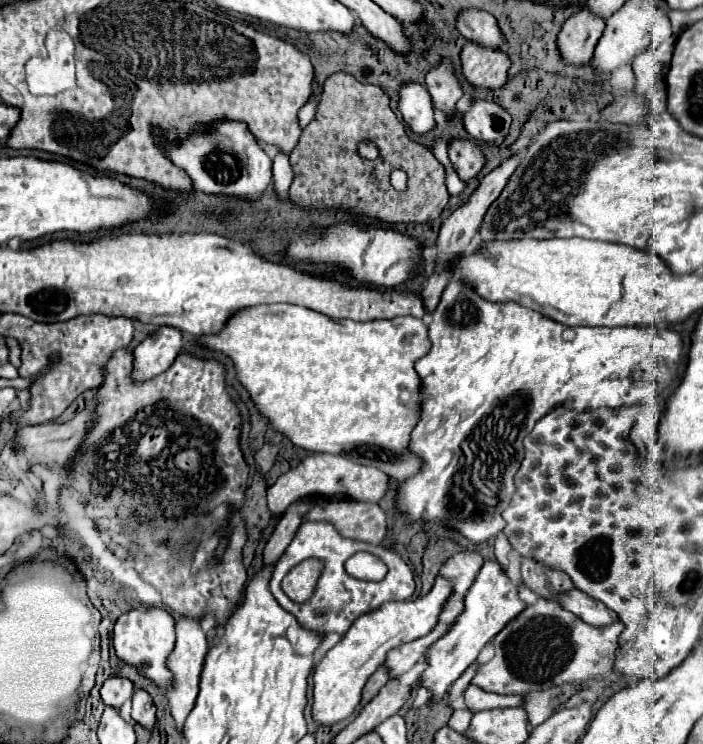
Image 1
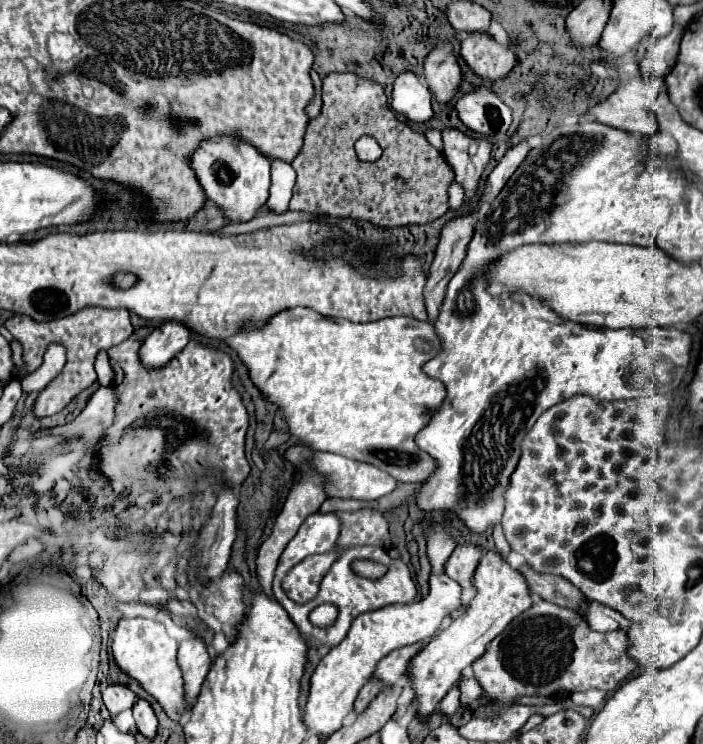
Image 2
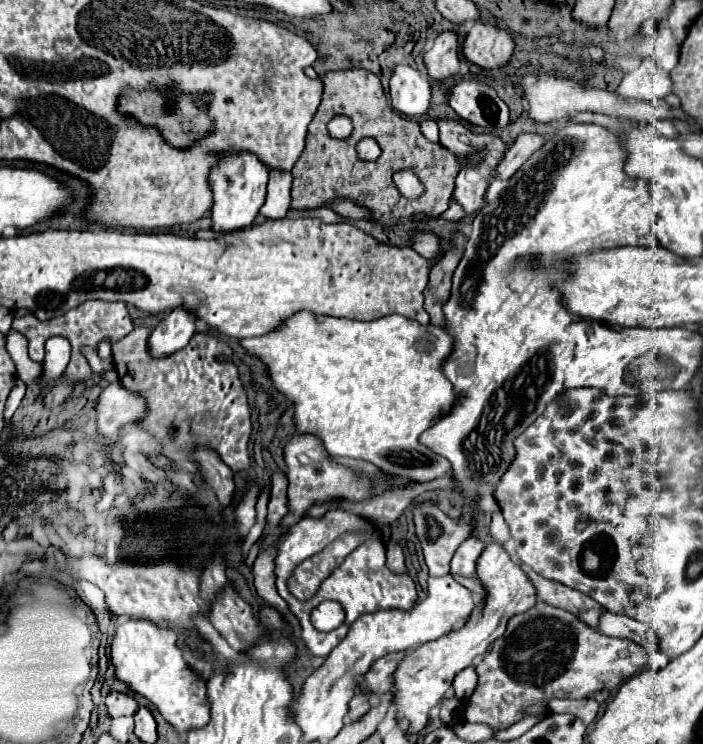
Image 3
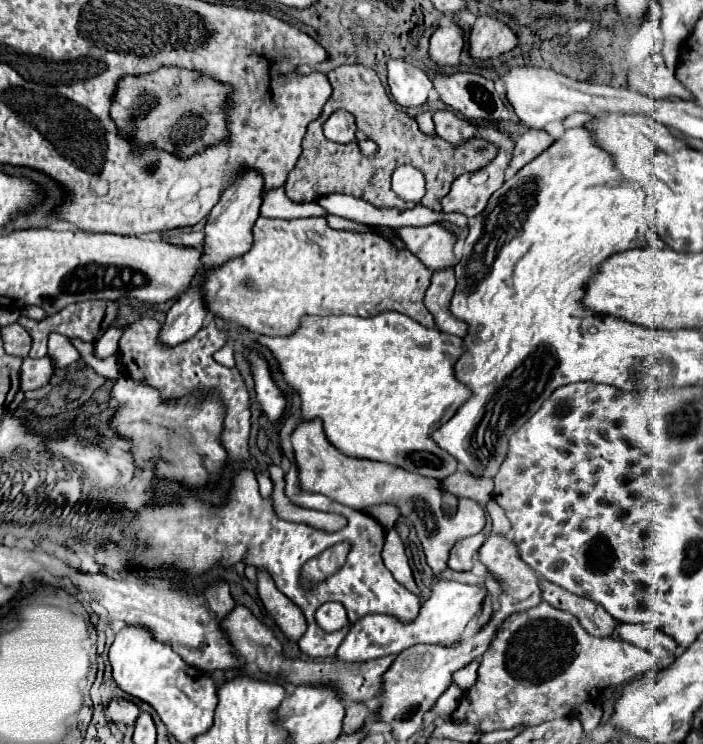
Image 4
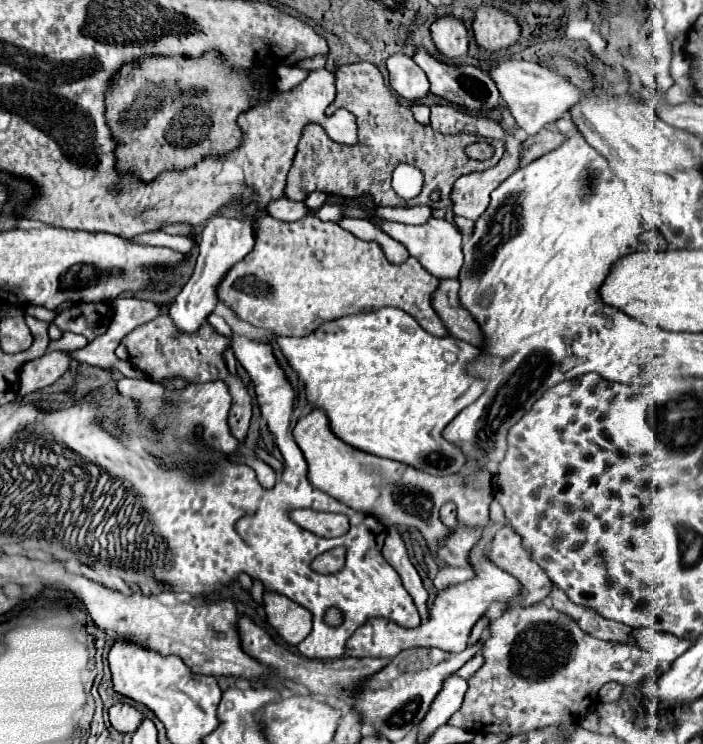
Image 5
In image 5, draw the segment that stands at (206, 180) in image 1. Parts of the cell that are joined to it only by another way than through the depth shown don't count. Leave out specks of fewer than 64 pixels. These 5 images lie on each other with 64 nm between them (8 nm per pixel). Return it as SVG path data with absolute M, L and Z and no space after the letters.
M214 216L202 230L198 246L200 246L200 254L194 274L190 276L190 280L184 284L174 304L170 306L170 318L182 332L196 332L200 324L206 320L206 316L214 310L214 306L218 304L216 288L220 286L220 280L228 274L228 268L240 262L254 248L254 228L248 220Z

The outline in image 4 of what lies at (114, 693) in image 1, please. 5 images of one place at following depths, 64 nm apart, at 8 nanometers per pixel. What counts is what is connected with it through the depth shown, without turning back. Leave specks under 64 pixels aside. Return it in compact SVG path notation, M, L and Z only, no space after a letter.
M112 700L108 706L108 716L112 718L112 722L116 724L126 724L132 726L136 722L136 718L140 716L140 710L134 702L130 700Z

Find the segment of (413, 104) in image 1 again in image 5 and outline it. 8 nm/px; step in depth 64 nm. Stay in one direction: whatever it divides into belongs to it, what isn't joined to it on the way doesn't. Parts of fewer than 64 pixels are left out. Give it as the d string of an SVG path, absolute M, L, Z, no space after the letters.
M394 54L386 60L390 72L390 86L398 92L398 96L408 102L418 102L430 90L430 84L422 72L422 68L406 54Z

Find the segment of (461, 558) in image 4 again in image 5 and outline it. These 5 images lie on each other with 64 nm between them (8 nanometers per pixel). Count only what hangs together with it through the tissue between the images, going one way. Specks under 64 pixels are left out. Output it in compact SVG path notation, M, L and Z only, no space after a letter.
M452 502L442 506L440 522L444 522L444 526L450 530L448 538L438 548L440 560L450 566L468 566L468 552L480 540L482 528L470 528L470 526L460 524L456 516L456 506Z

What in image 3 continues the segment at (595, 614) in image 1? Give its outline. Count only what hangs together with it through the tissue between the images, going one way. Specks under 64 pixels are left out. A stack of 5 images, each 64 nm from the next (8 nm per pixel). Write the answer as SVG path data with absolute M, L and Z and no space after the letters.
M604 612L604 616L600 618L600 626L598 630L606 636L614 636L614 638L628 638L634 640L636 644L642 644L648 636L648 626L636 620L630 620L626 616L618 616L612 612Z

